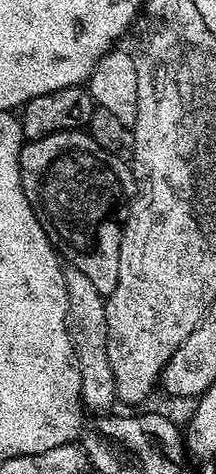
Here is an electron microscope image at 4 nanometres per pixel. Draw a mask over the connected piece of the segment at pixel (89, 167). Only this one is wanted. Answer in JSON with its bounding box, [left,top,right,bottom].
[17,129,138,295]

